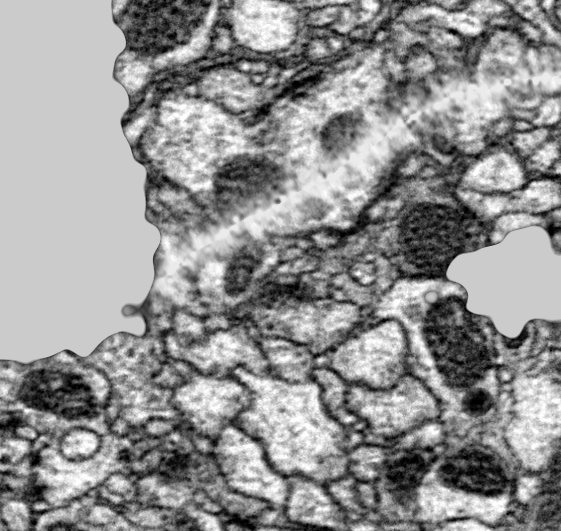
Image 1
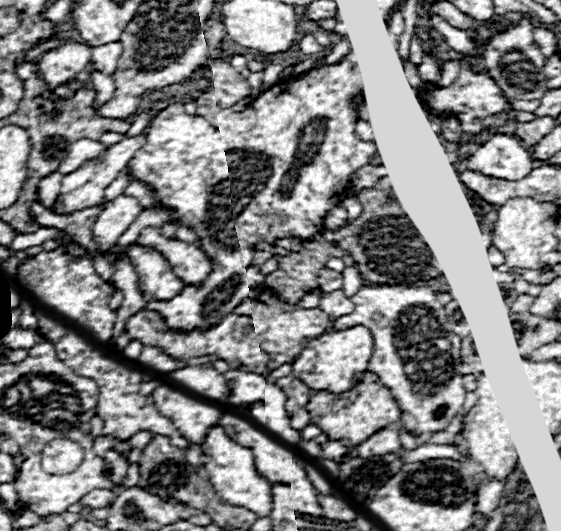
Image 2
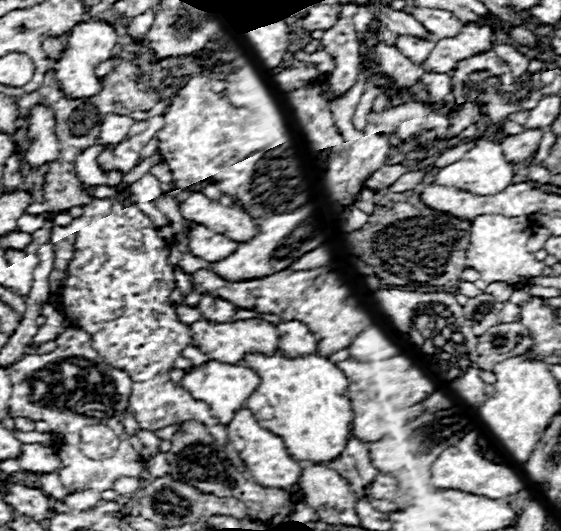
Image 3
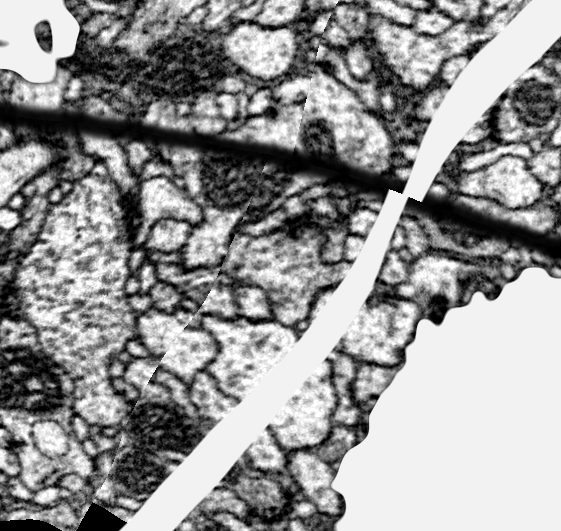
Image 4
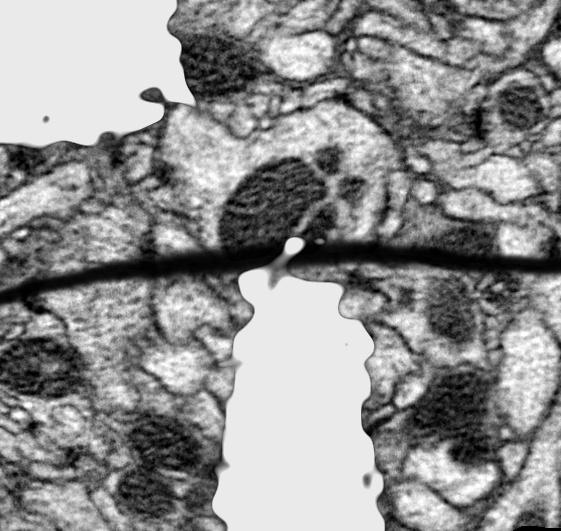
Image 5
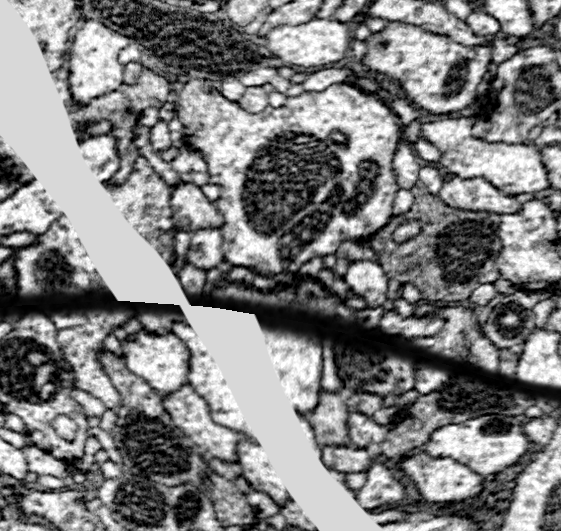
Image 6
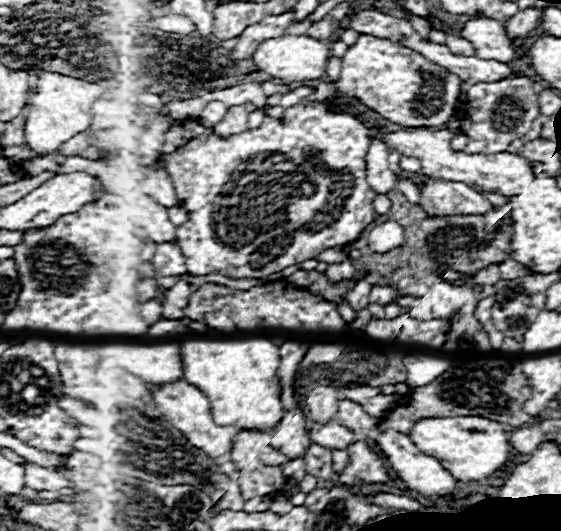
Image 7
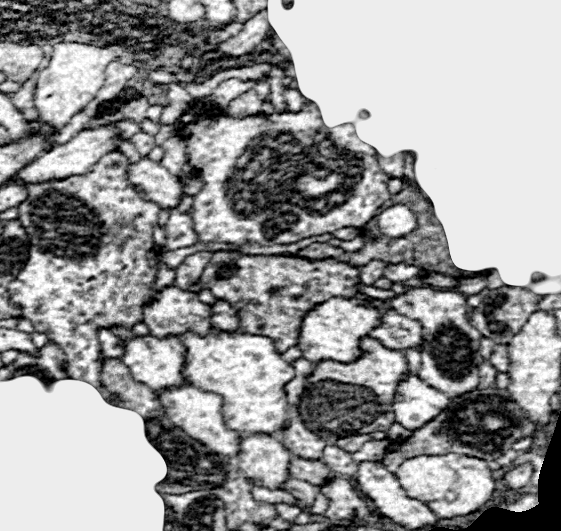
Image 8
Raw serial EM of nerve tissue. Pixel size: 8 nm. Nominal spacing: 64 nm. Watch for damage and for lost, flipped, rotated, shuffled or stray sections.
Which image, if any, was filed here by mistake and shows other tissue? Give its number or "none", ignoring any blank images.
none

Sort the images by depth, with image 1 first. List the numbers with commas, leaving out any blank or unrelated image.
1, 2, 3, 4, 5, 6, 7, 8

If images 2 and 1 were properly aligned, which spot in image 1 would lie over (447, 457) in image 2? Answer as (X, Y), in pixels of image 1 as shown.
(486, 445)

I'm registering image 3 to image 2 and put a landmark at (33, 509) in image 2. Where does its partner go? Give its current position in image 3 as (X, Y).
(72, 494)

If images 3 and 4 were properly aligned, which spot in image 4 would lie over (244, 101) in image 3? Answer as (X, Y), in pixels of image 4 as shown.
(203, 127)

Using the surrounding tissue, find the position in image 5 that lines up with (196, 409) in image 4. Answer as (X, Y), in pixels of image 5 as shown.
(199, 429)

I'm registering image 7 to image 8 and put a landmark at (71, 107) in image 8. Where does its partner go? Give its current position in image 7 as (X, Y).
(59, 143)

